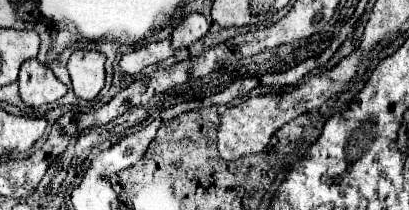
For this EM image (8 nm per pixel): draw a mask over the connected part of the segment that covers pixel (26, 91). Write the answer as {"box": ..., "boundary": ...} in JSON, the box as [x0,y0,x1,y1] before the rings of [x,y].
{"box":[20,59,66,107],"boundary":[[[30,59],[22,65],[20,77],[20,97],[30,107],[40,107],[44,103],[54,103],[66,95],[66,85],[62,85],[52,69],[38,59]]]}

